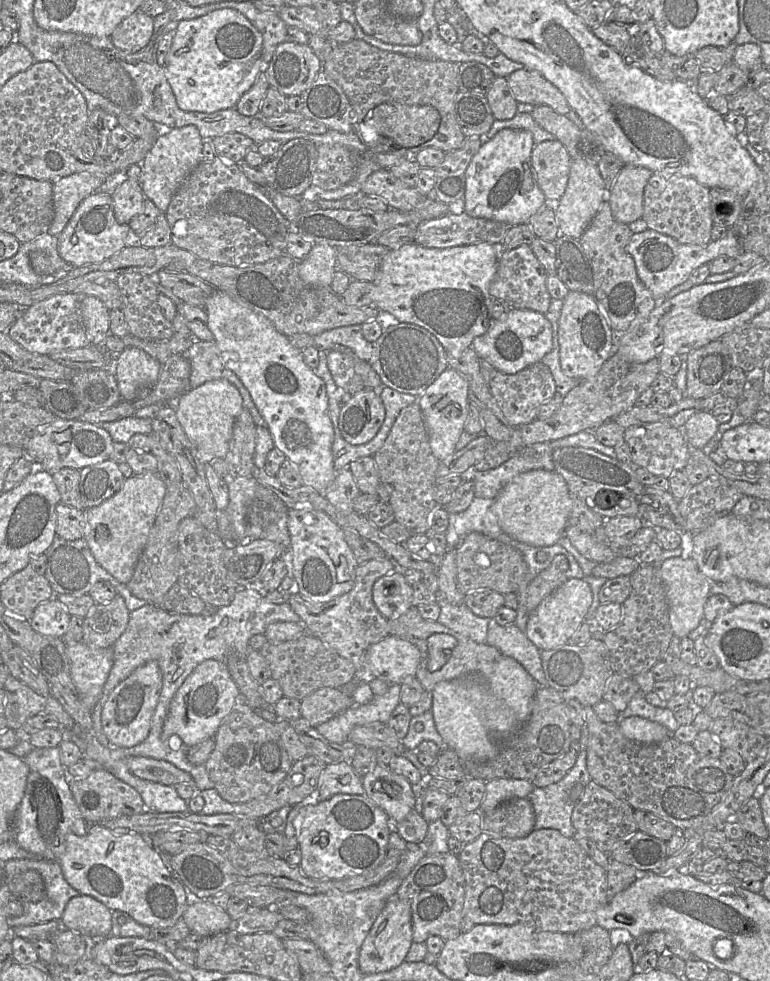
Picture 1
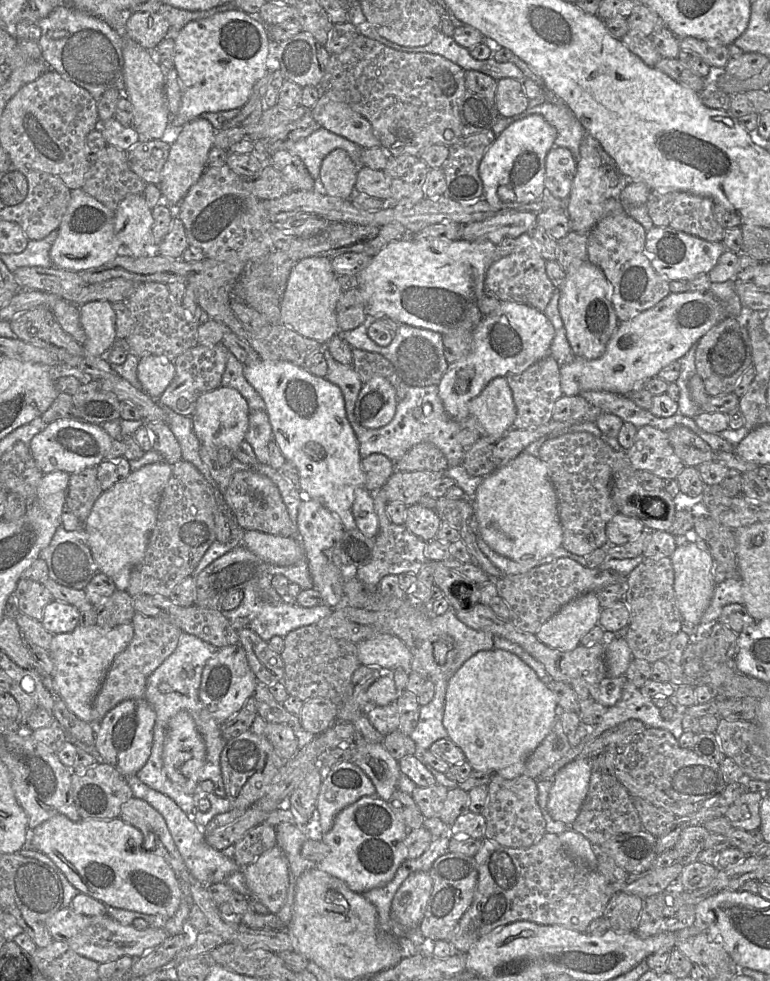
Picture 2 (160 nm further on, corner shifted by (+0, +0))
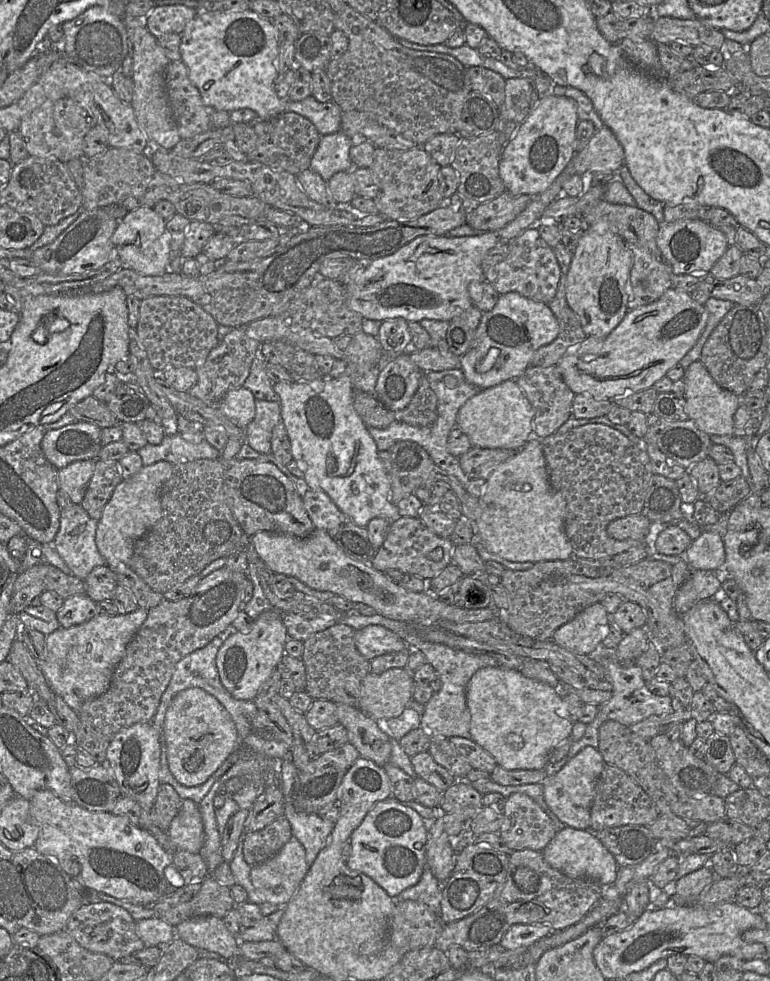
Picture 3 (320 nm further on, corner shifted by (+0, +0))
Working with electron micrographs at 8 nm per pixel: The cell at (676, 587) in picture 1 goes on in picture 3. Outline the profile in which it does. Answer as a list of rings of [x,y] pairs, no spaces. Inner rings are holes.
[[[703,532],[685,551],[685,560],[692,570],[717,570],[725,562],[723,536]]]

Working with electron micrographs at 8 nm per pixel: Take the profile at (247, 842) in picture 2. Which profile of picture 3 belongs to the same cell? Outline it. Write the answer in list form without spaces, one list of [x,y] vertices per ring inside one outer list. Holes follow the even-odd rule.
[[[283,816],[261,830],[246,833],[245,837],[243,856],[250,866],[254,866],[278,853],[291,839],[292,831],[289,821]]]

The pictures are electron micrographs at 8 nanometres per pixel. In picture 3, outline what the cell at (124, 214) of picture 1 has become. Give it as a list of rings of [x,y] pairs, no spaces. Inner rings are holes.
[[[140,207],[128,211],[112,235],[112,244],[114,255],[120,260],[123,269],[148,276],[160,276],[169,270],[171,248],[166,220],[153,208]]]

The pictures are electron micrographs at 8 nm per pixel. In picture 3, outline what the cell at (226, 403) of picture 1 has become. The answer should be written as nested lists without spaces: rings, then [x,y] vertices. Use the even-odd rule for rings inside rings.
[[[246,388],[229,391],[217,403],[222,413],[239,428],[246,428],[254,419],[256,399]]]

